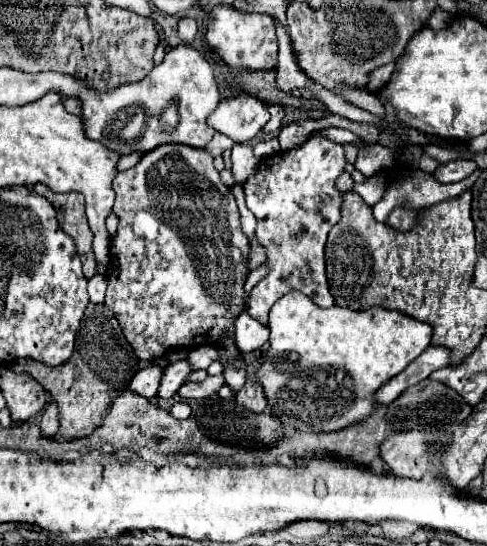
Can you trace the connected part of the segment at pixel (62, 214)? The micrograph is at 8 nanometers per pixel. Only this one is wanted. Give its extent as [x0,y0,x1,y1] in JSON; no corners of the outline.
[34,184,96,278]

